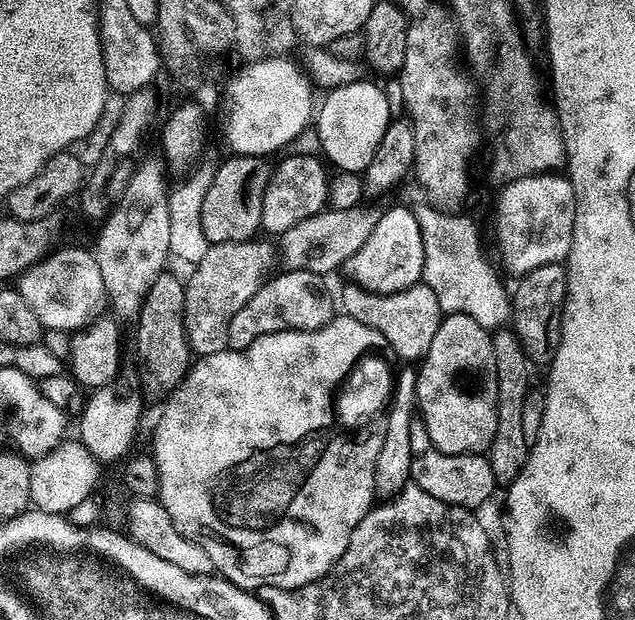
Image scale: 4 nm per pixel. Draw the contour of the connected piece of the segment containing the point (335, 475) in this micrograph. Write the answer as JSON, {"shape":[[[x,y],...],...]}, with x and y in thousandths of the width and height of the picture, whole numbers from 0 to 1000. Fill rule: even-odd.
{"shape":[[[535,505],[523,511],[506,529],[498,532],[444,532],[435,539],[419,539],[392,561],[384,565],[356,563],[309,576],[301,595],[288,608],[288,618],[271,629],[257,663],[250,668],[250,682],[244,687],[244,727],[241,737],[250,763],[249,805],[257,811],[260,826],[266,826],[266,839],[272,839],[272,852],[285,858],[288,868],[304,871],[323,890],[329,890],[329,903],[335,903],[339,919],[357,937],[383,952],[406,953],[411,945],[435,945],[444,952],[460,952],[509,932],[524,916],[553,869],[556,852],[584,823],[592,808],[591,750],[594,729],[600,729],[602,698],[595,692],[580,700],[548,697],[534,690],[521,694],[531,681],[529,663],[524,660],[524,637],[531,624],[545,611],[565,577],[580,568],[603,568],[611,563],[606,542],[587,529],[569,523],[569,516],[556,516],[546,506]]]}

